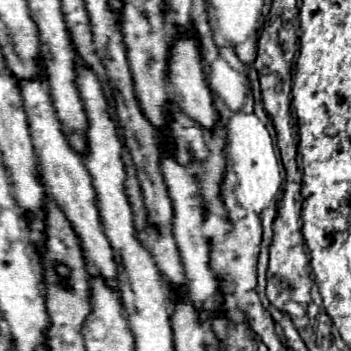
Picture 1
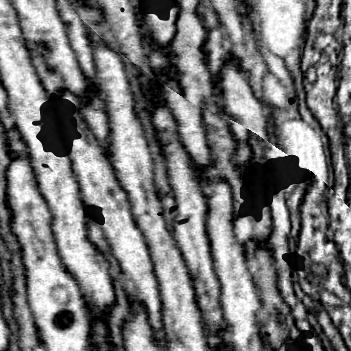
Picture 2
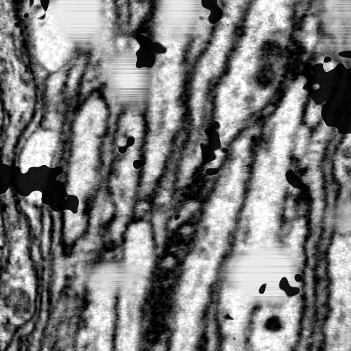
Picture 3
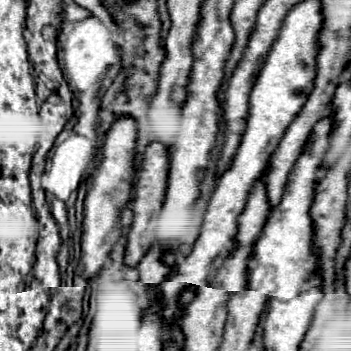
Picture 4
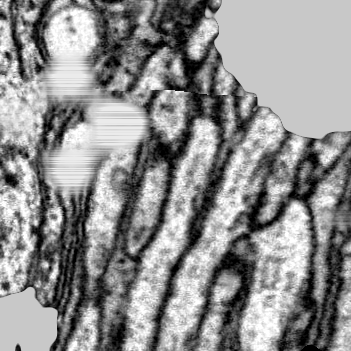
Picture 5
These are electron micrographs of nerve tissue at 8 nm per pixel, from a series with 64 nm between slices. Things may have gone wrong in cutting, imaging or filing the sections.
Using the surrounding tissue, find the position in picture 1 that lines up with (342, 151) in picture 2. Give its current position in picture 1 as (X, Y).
(293, 147)

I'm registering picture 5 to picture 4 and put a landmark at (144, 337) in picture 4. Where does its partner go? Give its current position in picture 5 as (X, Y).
(120, 323)

